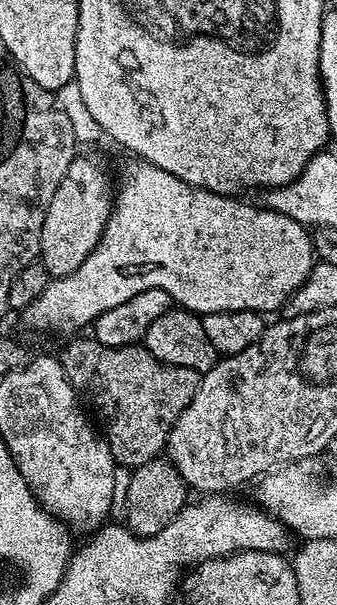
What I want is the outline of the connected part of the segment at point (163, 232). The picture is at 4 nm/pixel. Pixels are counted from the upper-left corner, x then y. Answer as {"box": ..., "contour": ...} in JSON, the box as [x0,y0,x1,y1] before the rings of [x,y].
{"box":[21,158,317,332],"contour":[[[131,158],[128,161],[128,164],[120,170],[119,176],[117,172],[117,187],[113,192],[113,211],[93,254],[89,254],[89,258],[85,258],[85,262],[81,262],[81,266],[77,266],[77,270],[73,270],[73,274],[49,280],[45,290],[42,290],[41,294],[37,295],[37,298],[21,311],[25,327],[32,328],[35,332],[71,332],[74,328],[85,327],[86,324],[88,327],[94,325],[97,317],[105,314],[105,310],[113,310],[113,306],[121,306],[121,302],[129,302],[129,298],[133,298],[133,294],[141,294],[141,290],[153,290],[154,288],[165,290],[178,307],[196,314],[236,312],[237,310],[268,314],[267,312],[273,311],[274,308],[275,311],[282,309],[283,305],[287,303],[287,299],[309,278],[311,269],[317,263],[317,257],[313,247],[312,233],[304,225],[285,214],[272,212],[269,208],[262,206],[254,208],[251,204],[242,204],[242,199],[201,190],[197,186],[189,186],[189,182],[181,182],[181,178],[177,178],[177,174],[169,174],[169,170],[161,170],[161,166],[153,166],[147,160]]]}

